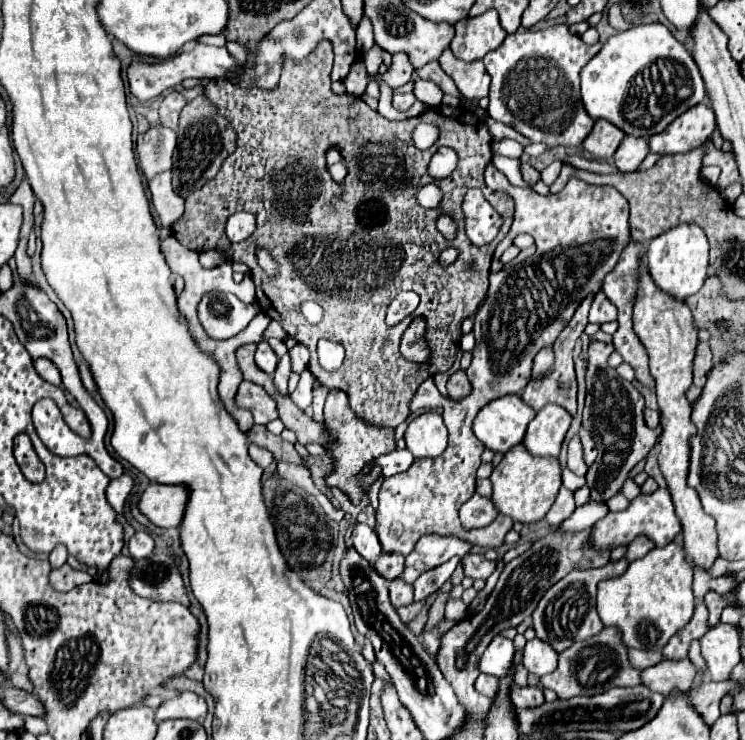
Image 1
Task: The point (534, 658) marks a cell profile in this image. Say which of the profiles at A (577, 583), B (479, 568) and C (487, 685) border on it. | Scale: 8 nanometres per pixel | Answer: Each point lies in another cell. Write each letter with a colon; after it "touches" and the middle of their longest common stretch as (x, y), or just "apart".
A: touches (548, 643)
B: apart
C: apart

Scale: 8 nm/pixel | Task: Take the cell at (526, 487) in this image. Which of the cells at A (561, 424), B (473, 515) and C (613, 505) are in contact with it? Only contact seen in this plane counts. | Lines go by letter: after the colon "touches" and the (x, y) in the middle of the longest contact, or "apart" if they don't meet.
A: touches (536, 454)
B: touches (494, 505)
C: apart

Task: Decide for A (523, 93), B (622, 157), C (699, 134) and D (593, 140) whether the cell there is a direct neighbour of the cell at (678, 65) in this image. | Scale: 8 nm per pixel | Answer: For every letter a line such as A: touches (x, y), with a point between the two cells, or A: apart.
A: touches (580, 85)
B: touches (638, 135)
C: touches (675, 118)
D: touches (613, 124)

